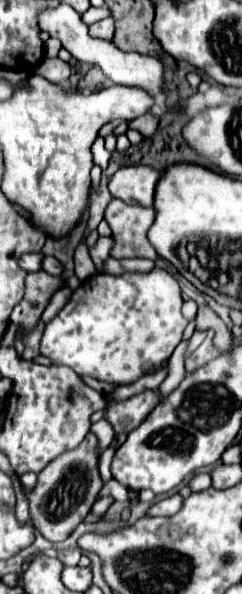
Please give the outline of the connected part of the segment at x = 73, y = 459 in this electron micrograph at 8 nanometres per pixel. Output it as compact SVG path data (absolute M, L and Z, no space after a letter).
M87 433L87 437L83 439L83 443L79 445L79 447L75 447L73 451L65 451L63 455L59 455L59 457L55 457L39 475L37 475L37 485L31 489L31 491L25 491L25 487L21 487L23 489L23 493L25 493L25 497L29 499L29 515L31 515L31 521L33 521L33 525L35 525L35 529L47 539L47 541L51 541L51 543L59 543L59 541L63 541L63 539L67 539L71 533L73 533L73 529L87 517L87 513L91 511L91 507L93 507L93 503L95 503L95 499L97 499L97 495L99 495L99 491L101 491L101 487L103 487L103 481L101 481L101 475L99 475L99 463L97 463L97 459L99 459L99 453L97 453L97 447L99 447L99 441L97 441L97 437L93 435L93 433Z

